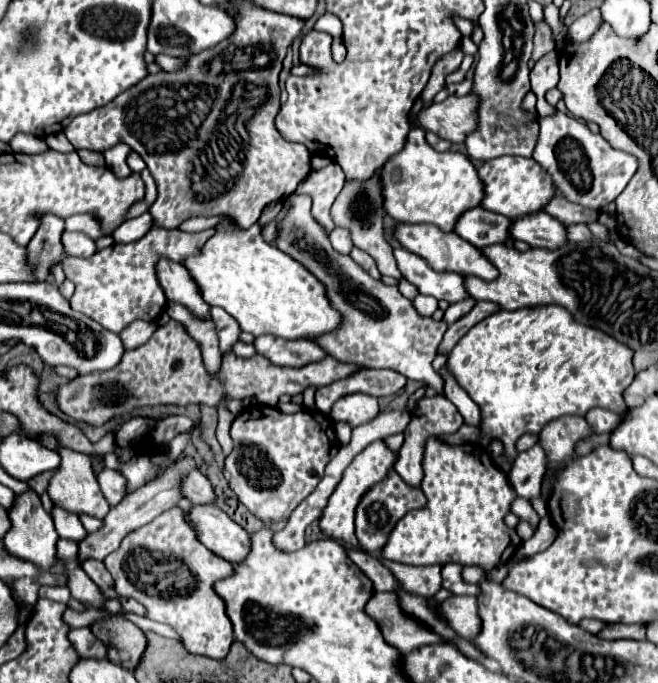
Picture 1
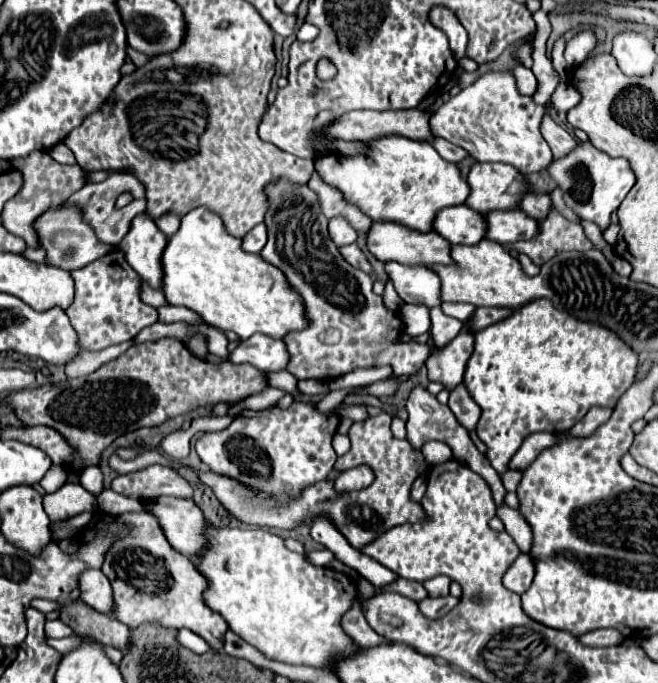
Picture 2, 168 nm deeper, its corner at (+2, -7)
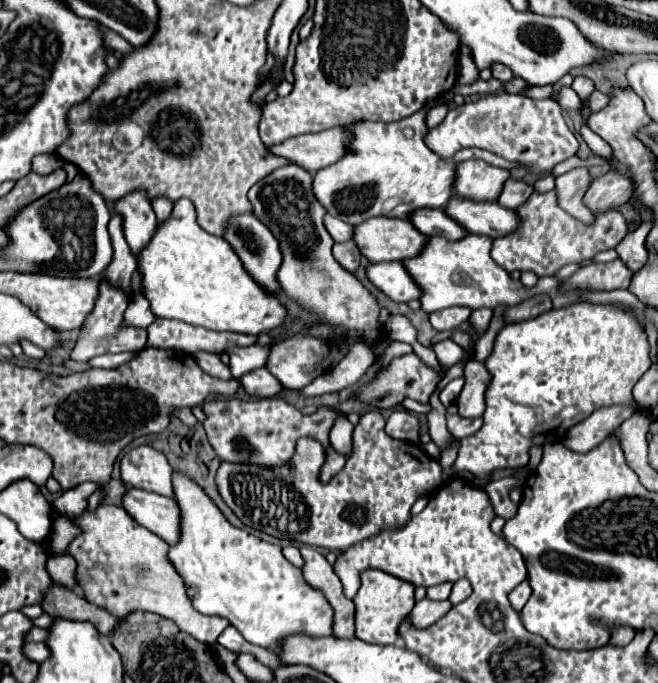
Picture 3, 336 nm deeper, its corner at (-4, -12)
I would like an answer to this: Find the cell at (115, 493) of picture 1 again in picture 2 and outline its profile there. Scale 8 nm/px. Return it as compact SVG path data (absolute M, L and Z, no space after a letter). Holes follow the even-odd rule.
M148 465L142 471L128 473L128 475L118 475L112 481L112 491L132 497L132 499L154 499L160 495L170 495L170 497L192 497L192 487L186 483L172 467L166 465Z

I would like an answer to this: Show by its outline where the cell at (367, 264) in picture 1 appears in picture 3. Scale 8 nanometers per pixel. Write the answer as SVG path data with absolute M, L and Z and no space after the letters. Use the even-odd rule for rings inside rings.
M354 240L344 244L334 244L334 258L350 272L356 272L360 266L360 250Z

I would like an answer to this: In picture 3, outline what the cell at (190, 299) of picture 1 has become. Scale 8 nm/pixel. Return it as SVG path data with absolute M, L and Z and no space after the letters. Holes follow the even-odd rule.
M132 192L132 194L126 194L124 198L120 198L114 208L118 214L122 214L126 242L128 242L132 254L138 256L146 248L146 244L150 244L150 240L158 228L152 204L150 204L146 192Z

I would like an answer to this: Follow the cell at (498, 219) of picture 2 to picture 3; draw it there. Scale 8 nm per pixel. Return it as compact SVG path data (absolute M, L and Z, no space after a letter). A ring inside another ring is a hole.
M454 198L444 210L450 218L464 224L468 232L490 236L492 240L508 236L520 228L518 214L500 204L470 204L470 200Z

